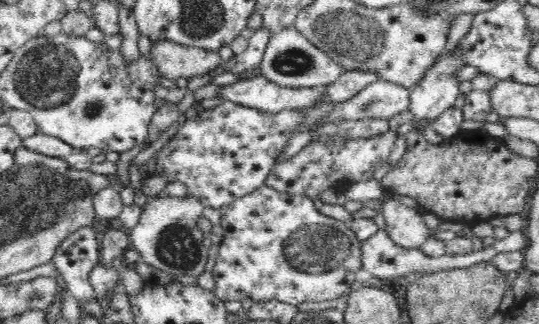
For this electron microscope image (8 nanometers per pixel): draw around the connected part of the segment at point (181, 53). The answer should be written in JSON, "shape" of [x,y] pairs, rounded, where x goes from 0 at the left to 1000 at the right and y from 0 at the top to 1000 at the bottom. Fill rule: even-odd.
{"shape":[[[315,123],[282,130],[282,198],[299,231],[315,244],[386,228],[414,194],[403,157],[345,145]]]}

